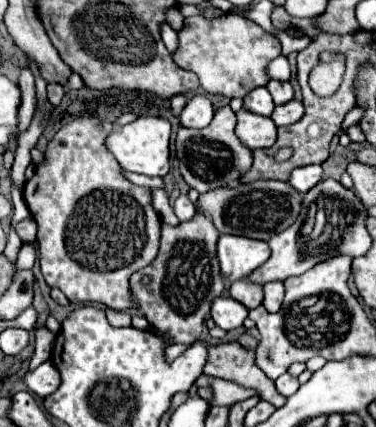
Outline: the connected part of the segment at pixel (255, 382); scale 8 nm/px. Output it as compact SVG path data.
M238 341L210 347L210 357L204 365L204 373L232 381L246 389L254 389L260 399L272 403L274 407L282 407L286 403L286 399L276 391L274 381L268 379L256 365L254 351L244 349Z

